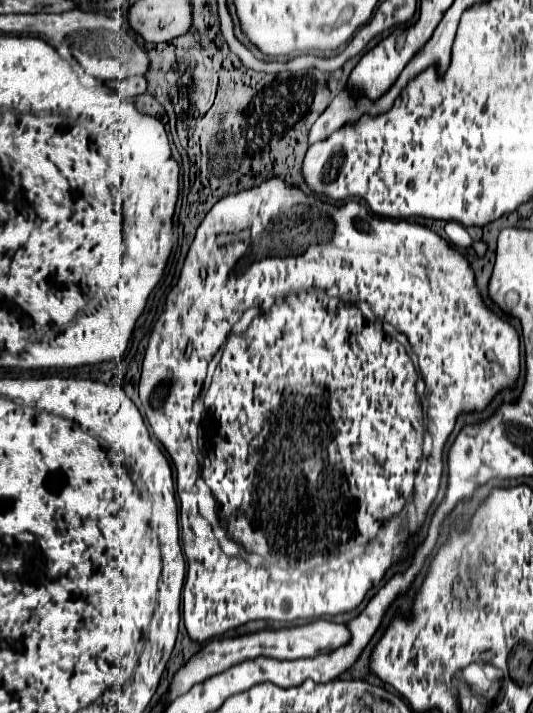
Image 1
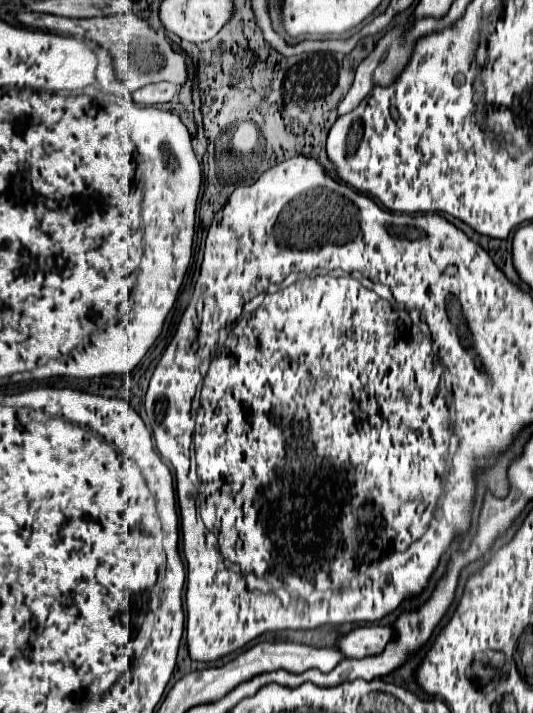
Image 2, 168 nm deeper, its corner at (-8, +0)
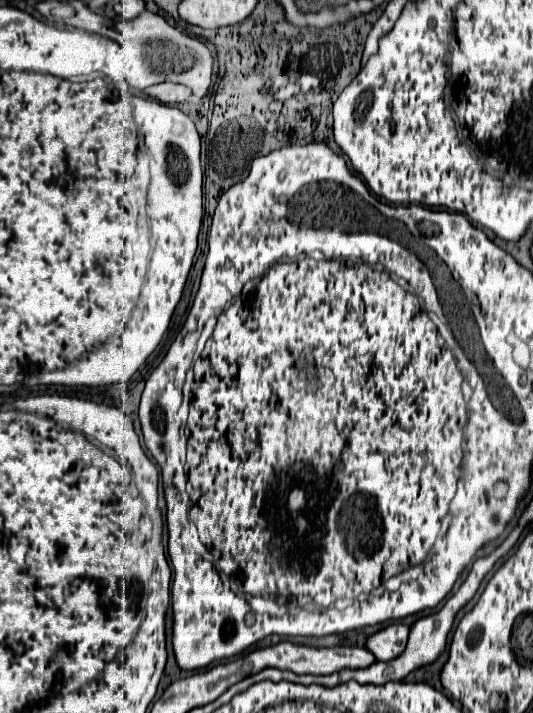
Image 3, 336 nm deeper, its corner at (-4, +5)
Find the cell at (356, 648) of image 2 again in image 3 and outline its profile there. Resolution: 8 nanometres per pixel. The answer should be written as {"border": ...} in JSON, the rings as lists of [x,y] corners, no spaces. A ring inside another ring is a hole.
{"border":[[[389,624],[381,628],[379,632],[367,636],[365,648],[377,658],[377,660],[391,660],[403,652],[407,642],[409,626],[405,624]]]}

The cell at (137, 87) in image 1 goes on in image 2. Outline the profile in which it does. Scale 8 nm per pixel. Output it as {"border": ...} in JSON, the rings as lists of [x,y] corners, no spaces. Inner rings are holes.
{"border":[[[153,83],[135,91],[133,99],[135,103],[141,103],[141,105],[157,105],[157,103],[169,103],[177,93],[179,93],[179,87],[171,83]]]}

